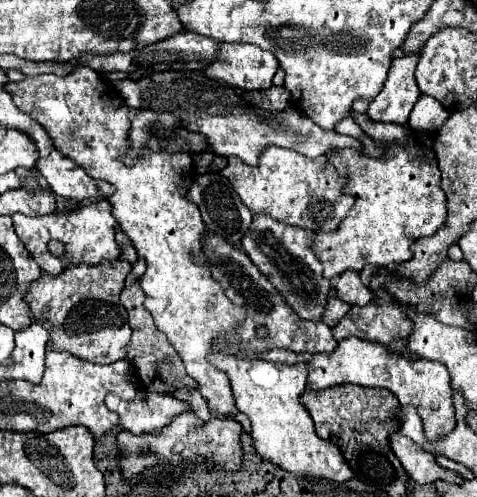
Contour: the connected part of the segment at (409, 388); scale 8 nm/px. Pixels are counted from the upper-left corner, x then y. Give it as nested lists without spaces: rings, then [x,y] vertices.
[[[347,338],[337,344],[331,354],[297,354],[291,350],[271,350],[263,352],[267,362],[275,364],[299,364],[305,362],[309,366],[307,388],[309,390],[325,390],[329,386],[341,384],[359,384],[369,388],[387,388],[391,390],[401,406],[413,406],[423,420],[423,430],[427,440],[435,442],[453,432],[455,428],[455,408],[451,402],[451,384],[449,372],[441,362],[423,360],[423,358],[407,358],[387,352],[387,348],[379,342],[367,342],[359,338]]]

